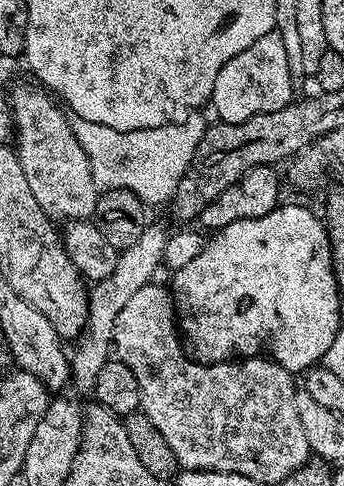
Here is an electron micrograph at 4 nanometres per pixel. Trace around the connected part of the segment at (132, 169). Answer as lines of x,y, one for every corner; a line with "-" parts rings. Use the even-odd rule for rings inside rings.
201,115
189,117
178,125
139,131
115,131
115,127
103,127
80,119
74,120
72,127
90,160
91,179
97,190
126,189
139,195
145,207
161,205
164,201
166,204
172,198
207,128

